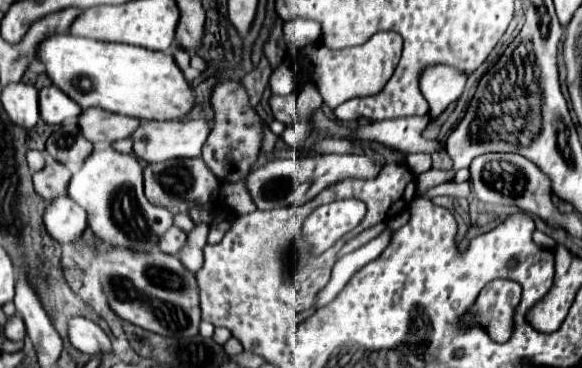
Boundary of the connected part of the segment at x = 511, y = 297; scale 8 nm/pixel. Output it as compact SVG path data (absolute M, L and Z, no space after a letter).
M491 281L477 297L473 309L463 317L465 327L479 323L497 343L505 343L513 331L513 313L521 299L521 285L515 281Z

